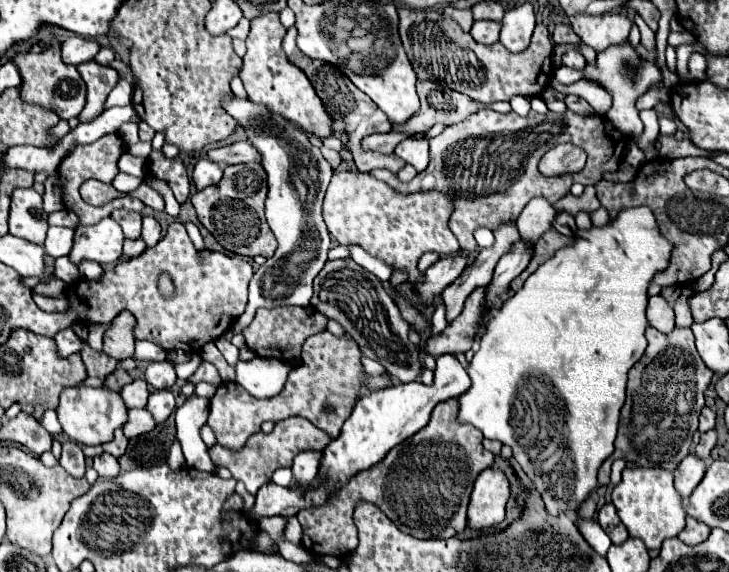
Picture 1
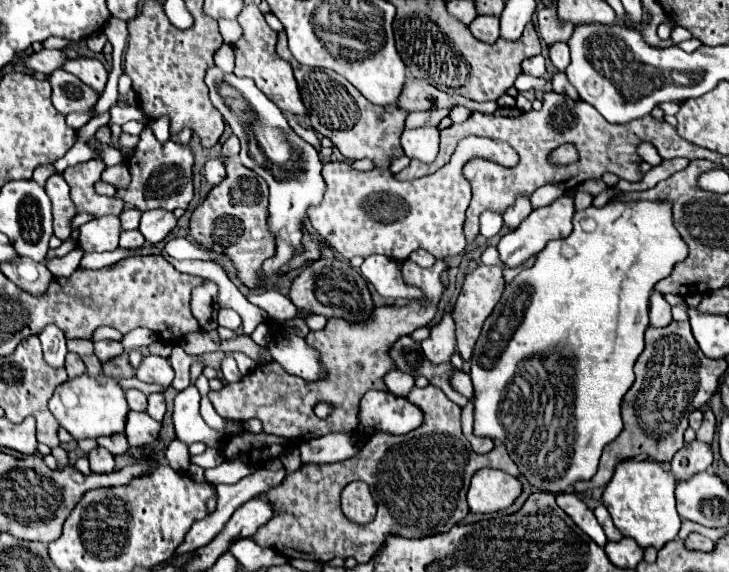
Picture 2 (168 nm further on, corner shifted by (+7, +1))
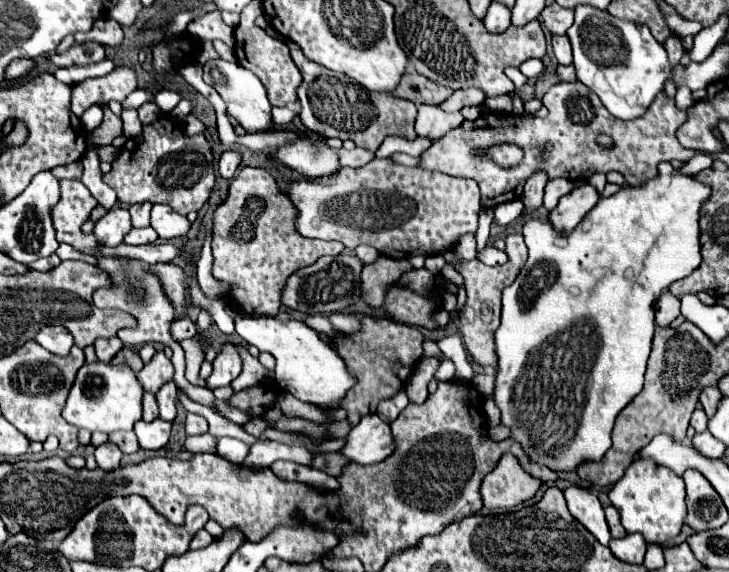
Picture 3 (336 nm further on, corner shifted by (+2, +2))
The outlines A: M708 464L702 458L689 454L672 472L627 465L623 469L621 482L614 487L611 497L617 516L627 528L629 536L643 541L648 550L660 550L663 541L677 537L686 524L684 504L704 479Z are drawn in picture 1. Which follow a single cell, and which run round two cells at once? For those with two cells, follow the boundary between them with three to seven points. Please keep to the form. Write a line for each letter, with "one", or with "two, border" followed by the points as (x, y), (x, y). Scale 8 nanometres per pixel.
A: two, border (672, 471), (673, 486), (679, 493), (683, 504)

